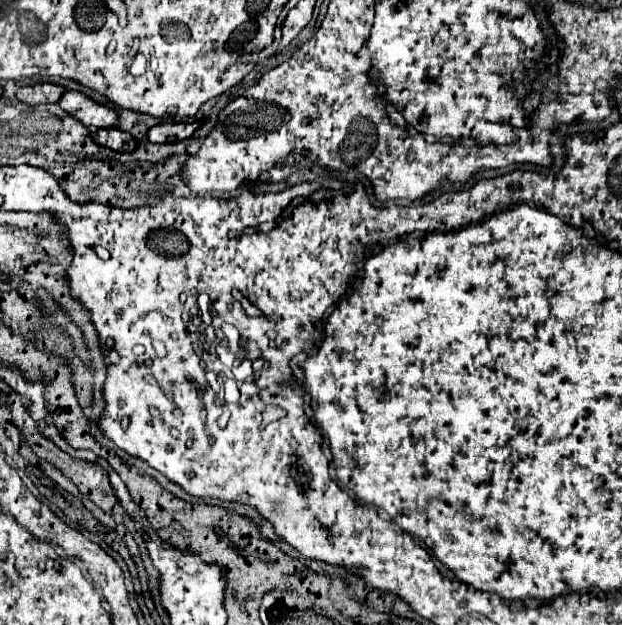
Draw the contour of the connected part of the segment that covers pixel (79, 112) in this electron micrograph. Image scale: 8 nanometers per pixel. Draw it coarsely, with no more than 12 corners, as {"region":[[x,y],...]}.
{"region":[[65,91],[59,107],[85,127],[115,127],[117,113],[79,91]]}

